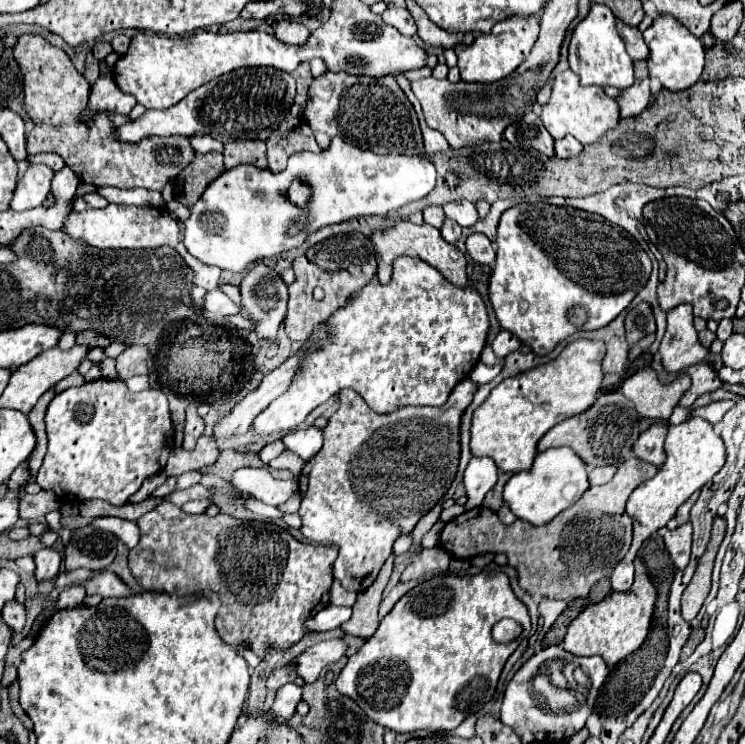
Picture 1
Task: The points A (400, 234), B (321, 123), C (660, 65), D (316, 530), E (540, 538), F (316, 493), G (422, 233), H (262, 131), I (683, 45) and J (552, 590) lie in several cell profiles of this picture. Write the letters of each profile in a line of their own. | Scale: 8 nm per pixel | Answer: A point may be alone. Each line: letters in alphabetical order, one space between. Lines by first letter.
A G
B
C I
D F
E J
H

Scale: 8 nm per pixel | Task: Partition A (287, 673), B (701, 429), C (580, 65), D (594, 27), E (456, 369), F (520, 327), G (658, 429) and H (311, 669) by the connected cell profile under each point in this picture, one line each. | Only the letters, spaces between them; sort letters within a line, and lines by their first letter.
A
B
C D
E
F
G
H

